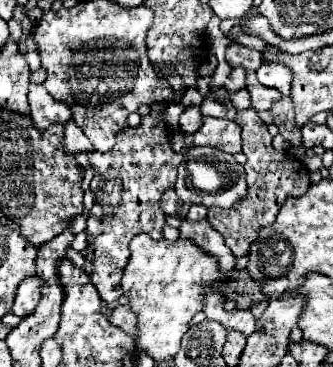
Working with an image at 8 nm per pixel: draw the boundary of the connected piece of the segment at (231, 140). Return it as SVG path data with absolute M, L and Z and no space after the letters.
M202 118L202 126L192 134L194 146L212 146L220 152L236 154L242 150L238 124L226 118Z

